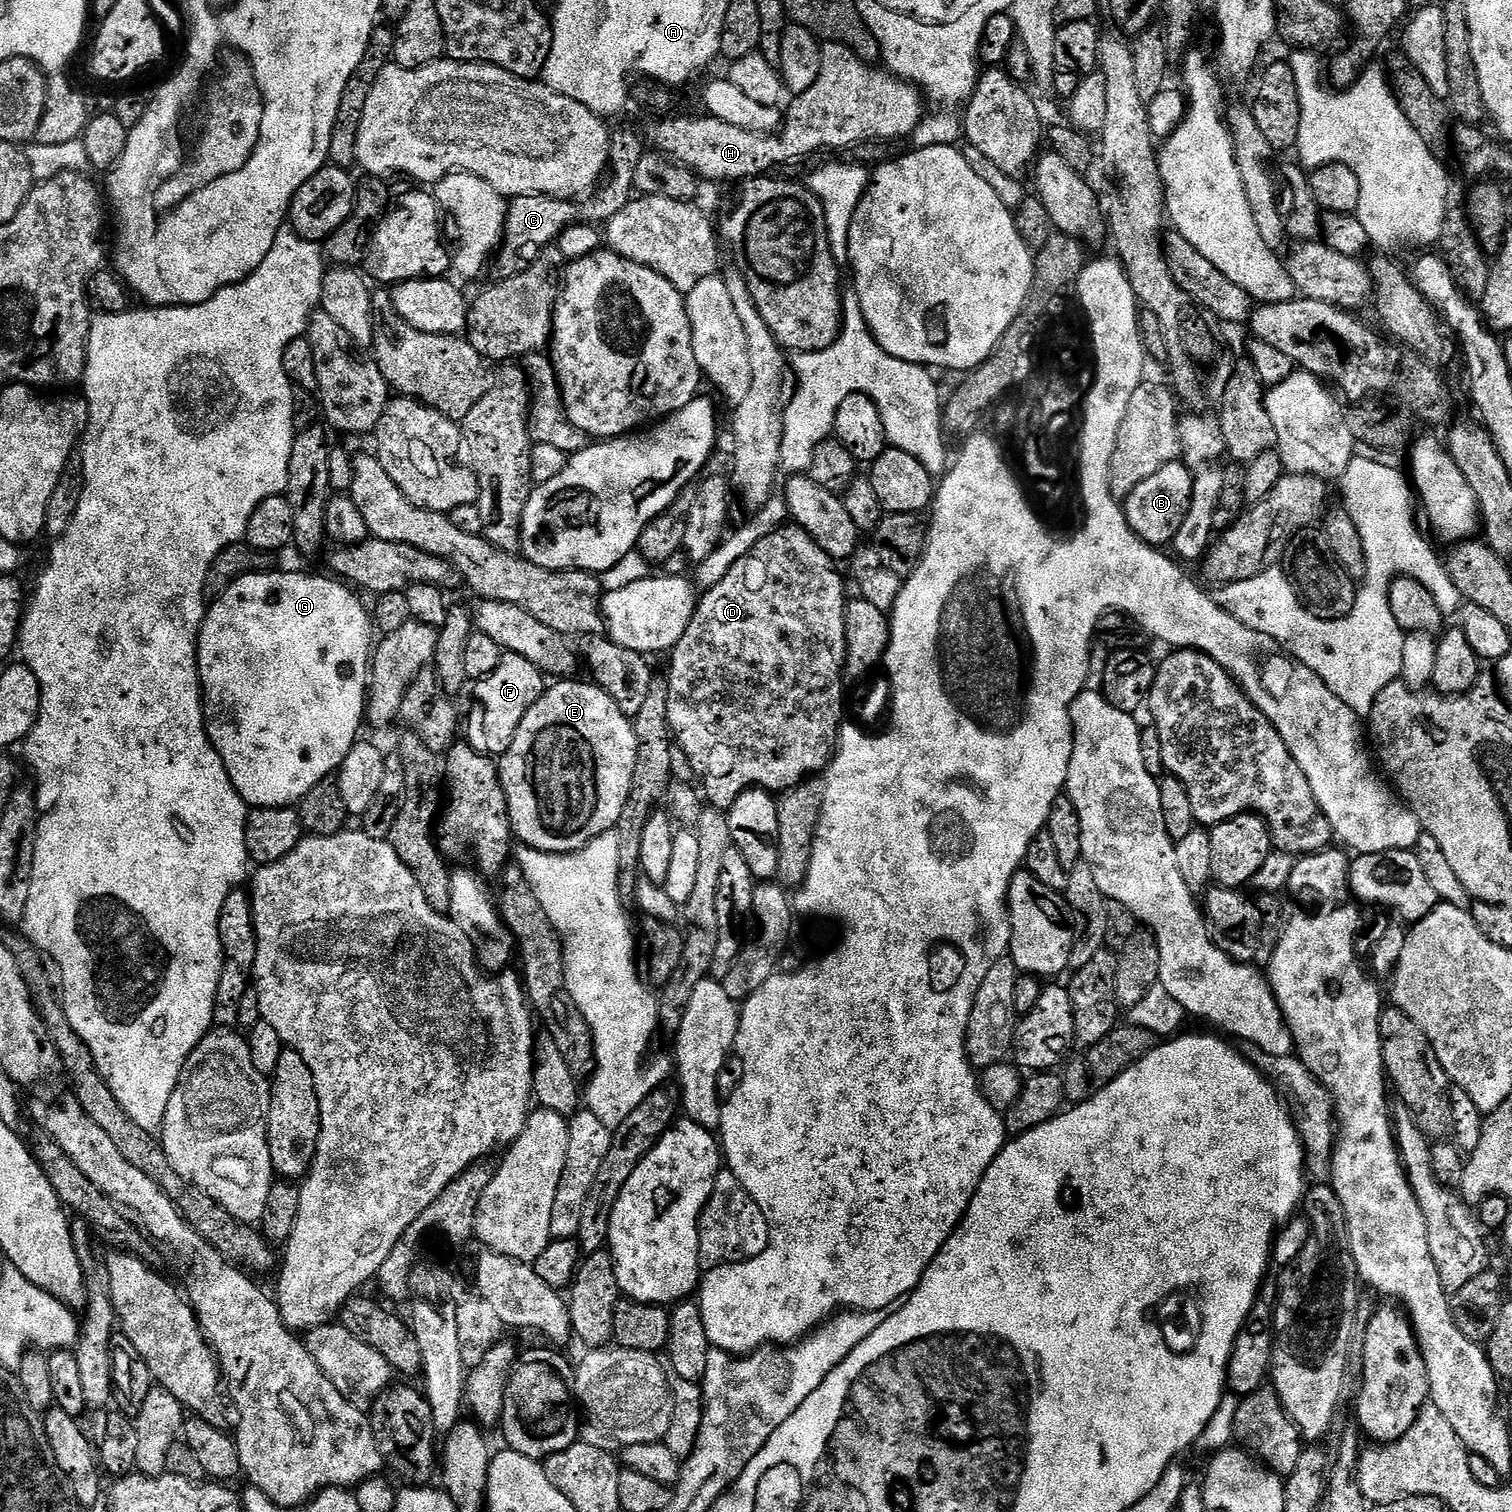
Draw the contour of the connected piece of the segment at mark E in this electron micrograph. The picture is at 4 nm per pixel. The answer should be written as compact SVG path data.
M564 678L553 683L553 688L545 687L544 695L522 718L510 750L498 760L512 835L523 847L539 852L566 854L585 848L594 838L615 829L630 797L639 746L633 721L599 684L580 679Z

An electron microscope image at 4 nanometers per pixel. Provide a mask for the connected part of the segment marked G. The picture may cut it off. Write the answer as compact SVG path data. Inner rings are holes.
M247 572L237 578L220 596L207 605L204 624L196 640L196 664L200 668L200 687L204 694L204 718L208 736L218 750L228 771L230 782L238 790L244 803L252 808L287 808L299 805L300 800L318 782L329 779L339 769L340 763L350 754L361 735L360 723L366 720L366 697L370 687L370 661L374 651L374 620L370 608L363 604L357 593L347 583L331 575L308 576L303 572Z

